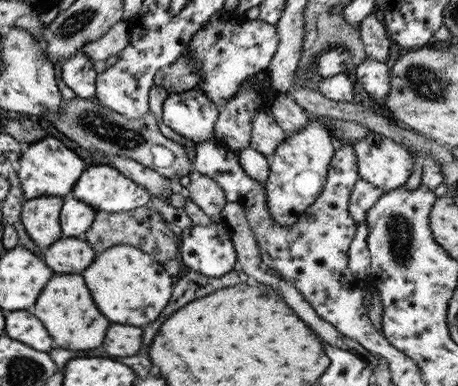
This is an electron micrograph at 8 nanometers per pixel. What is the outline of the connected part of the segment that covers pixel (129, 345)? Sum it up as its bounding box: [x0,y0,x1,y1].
[102,324,142,356]

